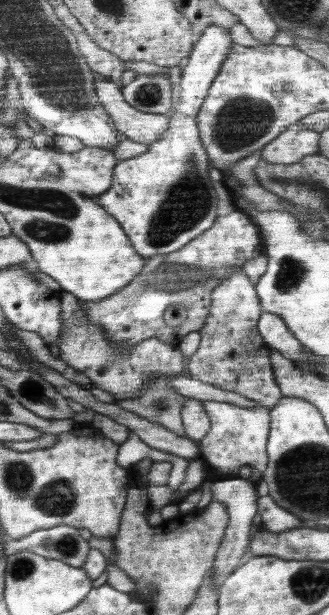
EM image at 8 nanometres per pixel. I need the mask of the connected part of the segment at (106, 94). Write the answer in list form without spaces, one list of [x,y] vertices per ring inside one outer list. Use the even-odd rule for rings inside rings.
[[[94,71],[95,92],[99,103],[104,106],[113,119],[116,129],[126,135],[130,141],[150,145],[161,138],[169,128],[171,120],[167,114],[144,113],[134,109],[124,101],[121,87],[107,77]]]

